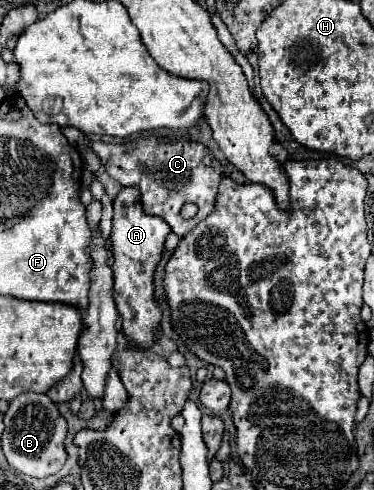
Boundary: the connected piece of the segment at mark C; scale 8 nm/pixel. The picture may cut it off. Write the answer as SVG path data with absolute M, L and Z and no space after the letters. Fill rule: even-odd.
M94 140L92 150L102 160L102 166L114 180L118 180L122 186L138 186L142 192L140 202L144 212L164 218L172 232L180 238L190 232L190 228L194 228L200 220L204 220L210 210L214 210L214 198L222 180L222 164L214 160L208 154L208 148L200 142L132 140L124 144L108 144L102 140ZM186 202L198 206L198 214L190 220L184 220L180 216L180 208Z

